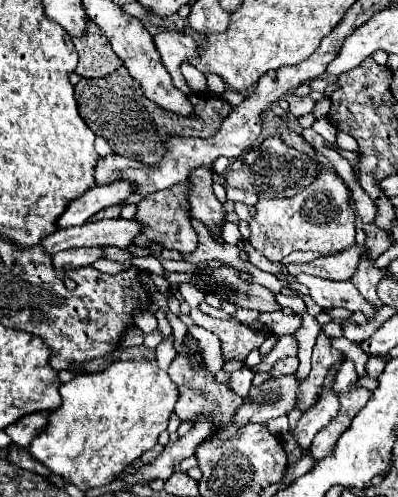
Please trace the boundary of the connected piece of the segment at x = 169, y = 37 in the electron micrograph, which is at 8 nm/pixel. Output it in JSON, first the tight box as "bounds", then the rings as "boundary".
{"bounds":[153,31,197,95],"boundary":[[[167,31],[157,33],[153,37],[155,47],[161,55],[161,63],[173,78],[173,84],[186,95],[195,95],[195,92],[187,86],[187,83],[180,72],[181,63],[189,57],[197,55],[197,43],[179,31]]]}

